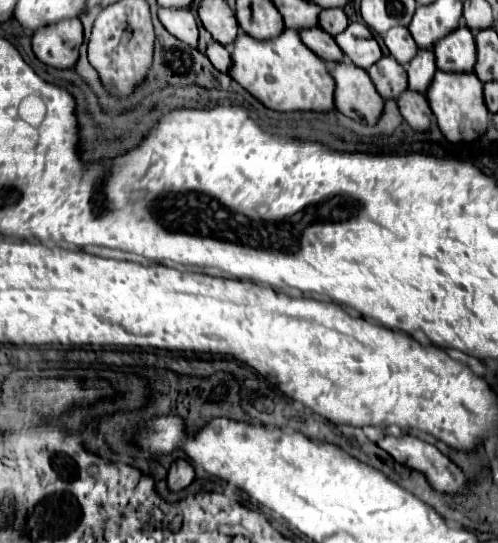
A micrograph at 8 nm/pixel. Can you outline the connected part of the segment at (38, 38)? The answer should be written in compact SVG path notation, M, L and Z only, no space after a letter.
M72 18L36 30L32 36L32 50L46 66L56 70L70 70L78 62L82 40L82 24L78 18Z

